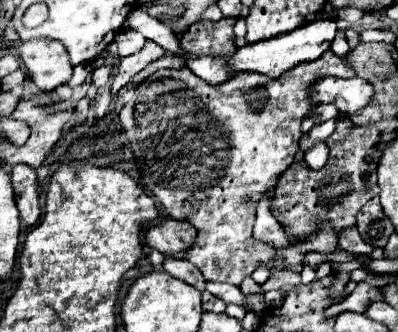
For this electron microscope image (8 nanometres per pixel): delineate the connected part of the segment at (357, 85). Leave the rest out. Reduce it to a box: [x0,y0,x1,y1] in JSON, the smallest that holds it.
[312,77,374,113]

